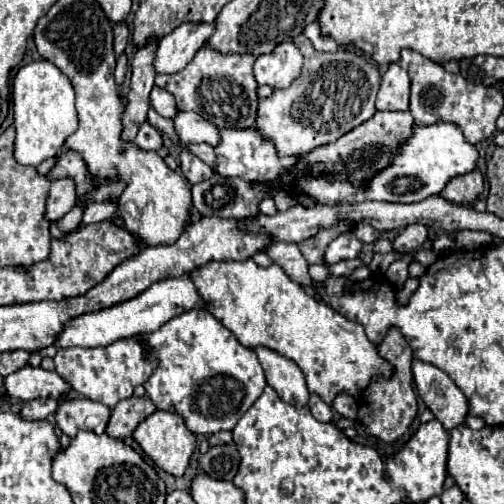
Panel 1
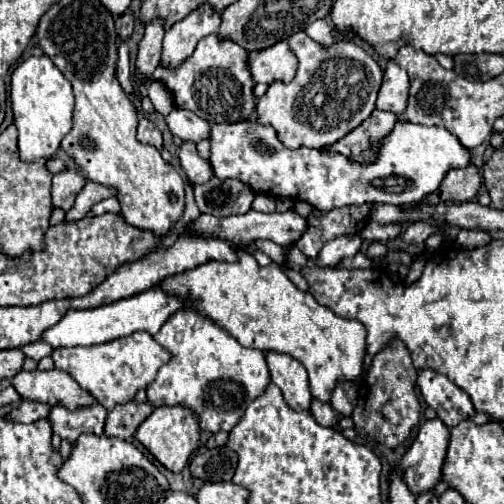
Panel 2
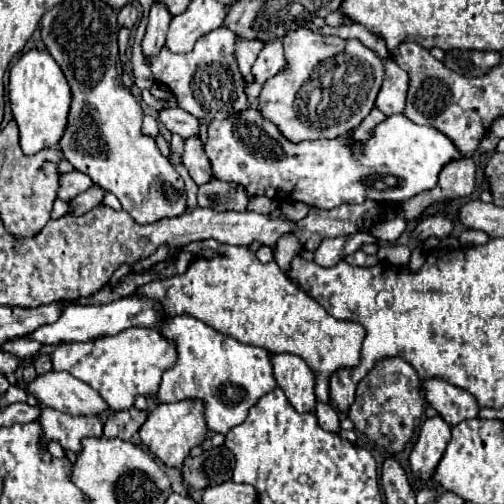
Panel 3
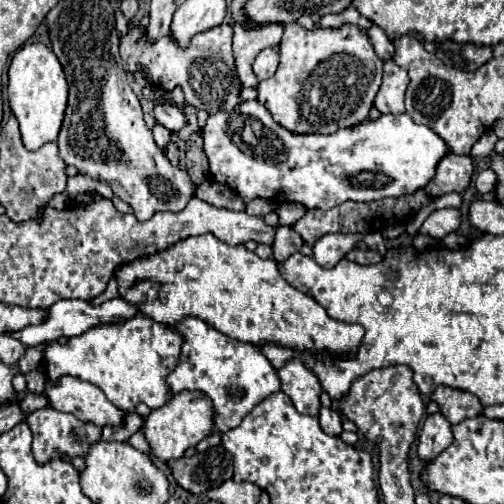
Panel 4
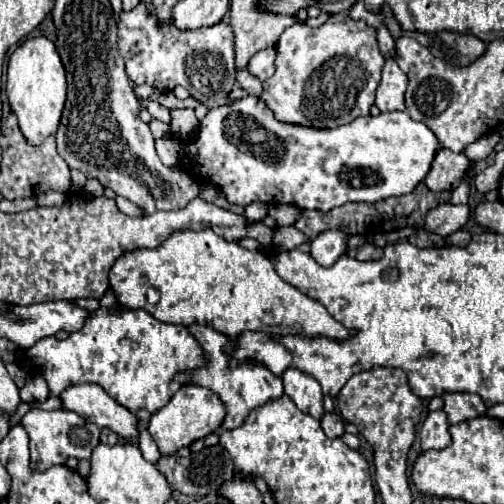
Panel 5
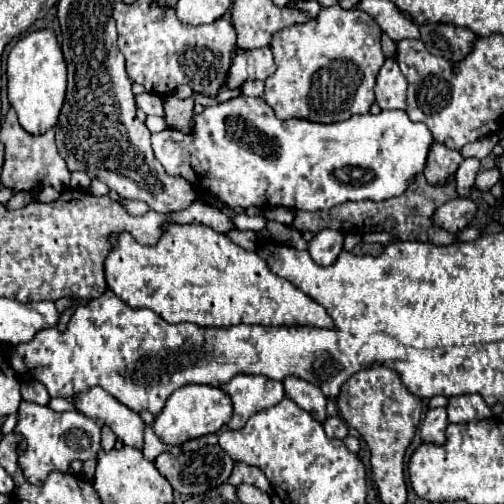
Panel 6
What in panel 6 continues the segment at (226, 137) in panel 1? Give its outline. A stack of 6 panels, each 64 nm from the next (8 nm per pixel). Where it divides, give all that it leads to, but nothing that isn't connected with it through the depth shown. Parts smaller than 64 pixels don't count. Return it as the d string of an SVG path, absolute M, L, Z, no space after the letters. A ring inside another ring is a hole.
M238 96L206 108L194 116L194 134L164 130L152 134L152 148L164 170L184 176L196 190L210 190L230 208L286 206L296 210L330 210L348 200L386 200L400 196L424 172L434 142L426 124L412 122L404 110L350 116L340 124L312 124L308 120L278 120L262 98Z

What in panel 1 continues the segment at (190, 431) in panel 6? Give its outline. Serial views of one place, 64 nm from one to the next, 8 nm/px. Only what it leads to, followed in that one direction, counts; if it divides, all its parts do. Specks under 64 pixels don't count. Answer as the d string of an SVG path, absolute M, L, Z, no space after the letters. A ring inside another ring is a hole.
M154 412L142 424L138 424L132 438L138 442L138 446L144 450L144 454L158 468L162 468L166 474L172 474L176 478L184 476L184 470L186 470L190 456L194 452L194 446L196 446L196 436L184 426L182 418L172 414L172 412Z

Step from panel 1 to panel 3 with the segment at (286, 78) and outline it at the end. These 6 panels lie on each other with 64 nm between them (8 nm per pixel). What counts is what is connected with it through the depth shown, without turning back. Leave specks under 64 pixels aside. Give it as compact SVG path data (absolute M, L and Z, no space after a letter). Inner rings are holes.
M274 40L272 44L266 44L262 52L258 54L254 66L252 66L252 76L256 82L264 84L268 78L276 76L278 72L284 72L288 66L286 56L284 56L284 46L282 40Z

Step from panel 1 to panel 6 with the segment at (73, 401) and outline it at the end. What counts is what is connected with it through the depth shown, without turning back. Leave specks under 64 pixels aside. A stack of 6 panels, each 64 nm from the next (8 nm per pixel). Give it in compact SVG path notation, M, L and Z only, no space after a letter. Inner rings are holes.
M22 402L18 410L16 432L20 432L28 442L28 452L20 456L20 468L34 484L40 484L40 480L44 480L44 476L56 468L68 472L72 460L90 460L100 450L100 426L76 410L54 412L48 406Z

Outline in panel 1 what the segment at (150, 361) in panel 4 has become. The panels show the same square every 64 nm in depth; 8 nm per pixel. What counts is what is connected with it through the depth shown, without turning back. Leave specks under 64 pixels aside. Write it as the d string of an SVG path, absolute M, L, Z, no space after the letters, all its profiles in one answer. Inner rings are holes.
M124 338L118 340L106 348L60 348L54 356L56 372L82 396L96 400L100 404L106 404L108 408L114 408L120 400L130 398L134 386L144 384L148 376L152 374L152 368L156 364L148 364L144 360L144 350L136 340Z

